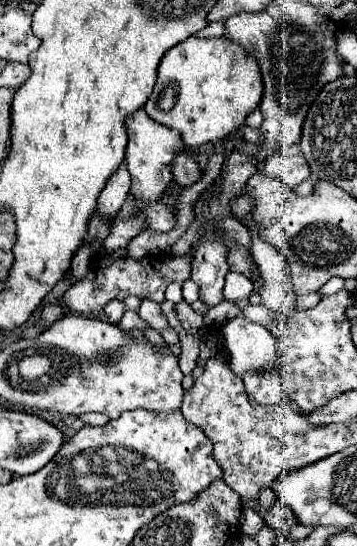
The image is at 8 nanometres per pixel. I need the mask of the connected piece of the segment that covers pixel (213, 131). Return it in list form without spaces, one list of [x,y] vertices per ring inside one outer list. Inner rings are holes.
[[[190,37],[162,57],[158,67],[158,81],[154,85],[154,91],[150,99],[144,105],[144,111],[154,119],[156,123],[162,123],[166,127],[174,127],[182,133],[184,143],[188,147],[198,147],[204,143],[216,143],[226,139],[230,133],[234,133],[238,127],[244,125],[246,115],[252,113],[262,99],[262,77],[258,63],[246,49],[242,49],[238,43],[228,41],[228,37]]]

